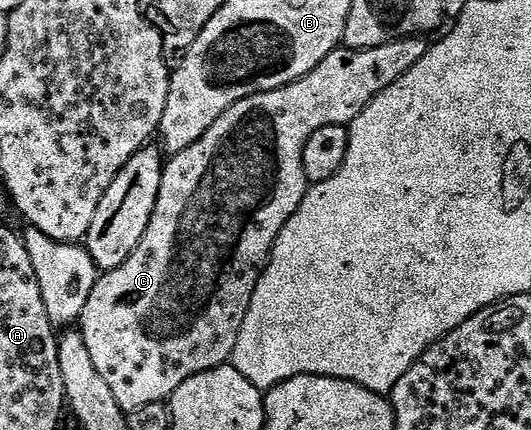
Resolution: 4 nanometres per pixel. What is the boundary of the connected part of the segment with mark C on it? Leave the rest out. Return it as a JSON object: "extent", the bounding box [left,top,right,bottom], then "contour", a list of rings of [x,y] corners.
{"extent":[80,36,427,414],"contour":[[[409,36],[396,42],[388,42],[384,46],[375,48],[348,48],[339,46],[334,49],[324,62],[320,62],[308,75],[285,84],[282,88],[261,92],[255,96],[244,98],[236,102],[212,126],[199,140],[188,150],[175,152],[165,161],[162,169],[162,181],[160,182],[160,194],[156,198],[156,210],[152,210],[152,218],[148,222],[148,230],[144,230],[144,238],[140,238],[140,246],[132,250],[132,254],[120,266],[116,266],[111,272],[102,272],[99,275],[96,286],[92,286],[92,294],[88,298],[88,306],[84,306],[84,314],[80,321],[80,331],[84,338],[84,346],[88,346],[88,354],[100,378],[112,390],[116,402],[120,402],[123,412],[129,414],[138,412],[141,408],[147,408],[153,404],[161,404],[169,401],[173,392],[180,390],[183,382],[188,382],[196,374],[204,374],[204,370],[219,368],[233,357],[236,350],[236,342],[240,338],[240,326],[244,326],[244,314],[248,314],[248,306],[252,306],[252,294],[256,294],[258,277],[270,260],[276,238],[280,238],[280,230],[296,214],[300,202],[304,202],[308,191],[308,181],[304,174],[304,146],[308,146],[308,138],[316,134],[329,124],[341,124],[348,126],[360,113],[367,108],[374,98],[388,86],[395,84],[420,58],[424,58],[427,41],[421,36]]]}

